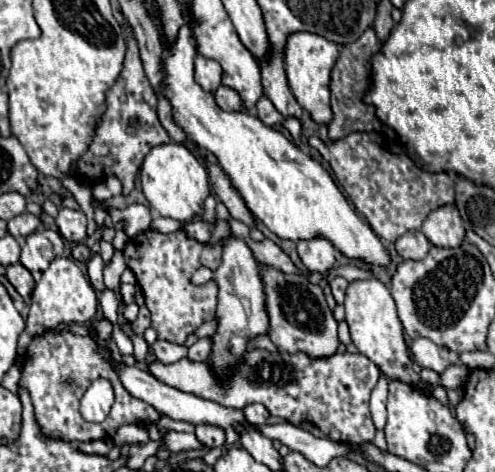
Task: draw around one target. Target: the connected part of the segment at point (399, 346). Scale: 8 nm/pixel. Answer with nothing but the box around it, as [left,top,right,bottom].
[345,278,421,386]

